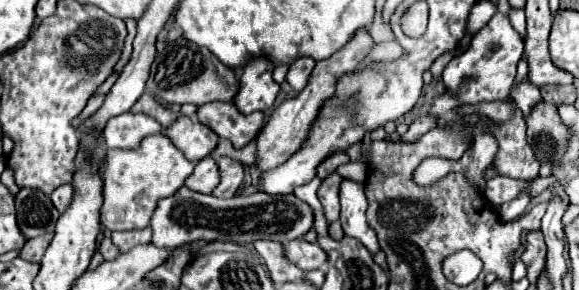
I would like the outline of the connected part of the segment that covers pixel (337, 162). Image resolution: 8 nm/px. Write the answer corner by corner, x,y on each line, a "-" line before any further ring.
339,154
339,156
329,156
329,160
327,160
327,162
325,162
325,164
323,164
323,166
319,168
319,170
317,170
317,172
319,172
317,176
319,176
321,180
323,180
323,178
327,178
327,176
329,176
331,172
335,172
335,170
337,170
337,168
339,168
341,164
347,164
347,162
351,162
351,158
349,158
347,154

